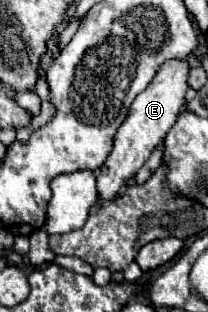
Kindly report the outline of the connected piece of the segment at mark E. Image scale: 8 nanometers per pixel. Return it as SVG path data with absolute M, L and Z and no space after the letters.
M167 60L157 76L151 80L151 84L133 100L133 104L127 110L127 118L119 126L115 138L113 138L113 150L103 162L99 170L95 170L97 178L97 194L99 204L101 202L113 202L121 190L121 186L131 180L139 168L147 162L151 152L163 142L167 130L175 124L177 114L183 110L185 104L185 92L187 92L187 74L189 64L187 60Z

